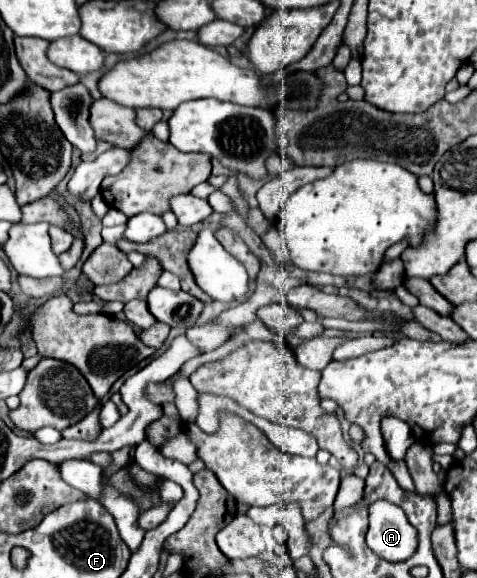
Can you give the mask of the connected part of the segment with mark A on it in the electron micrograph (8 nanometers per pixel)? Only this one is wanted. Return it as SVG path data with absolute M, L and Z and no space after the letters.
M378 500L370 508L366 544L374 554L388 562L404 562L418 548L418 532L396 504Z

